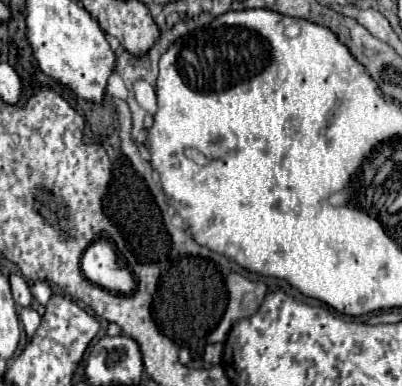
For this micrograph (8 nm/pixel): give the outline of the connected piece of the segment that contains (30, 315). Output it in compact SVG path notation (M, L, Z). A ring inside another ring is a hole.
M29 305L29 307L23 307L21 309L21 315L19 317L21 317L21 323L23 323L25 331L27 331L27 337L31 337L37 331L39 323L41 323L41 315L35 311L33 305Z

